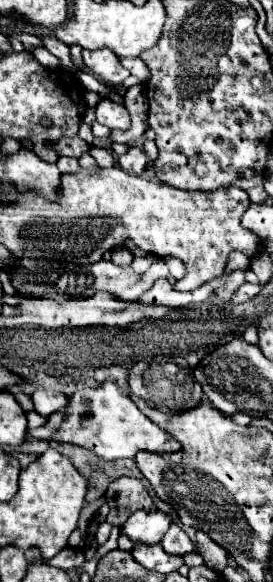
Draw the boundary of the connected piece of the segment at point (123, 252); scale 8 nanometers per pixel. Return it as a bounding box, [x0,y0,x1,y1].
[112,248,134,266]

